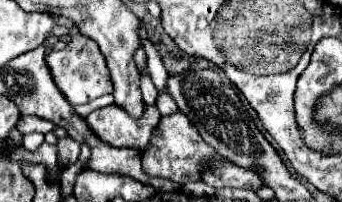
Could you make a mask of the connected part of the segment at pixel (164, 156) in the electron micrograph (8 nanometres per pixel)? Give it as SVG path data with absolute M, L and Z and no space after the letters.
M183 112L161 118L159 128L161 128L161 132L157 132L157 136L151 136L151 144L143 152L145 172L149 176L169 178L181 186L187 182L199 182L201 168L197 168L197 164L201 164L201 160L213 160L213 156L217 156L217 152L213 152L213 148L209 148L209 144L205 144L205 140L199 136L197 128L187 120L187 116L183 116Z

